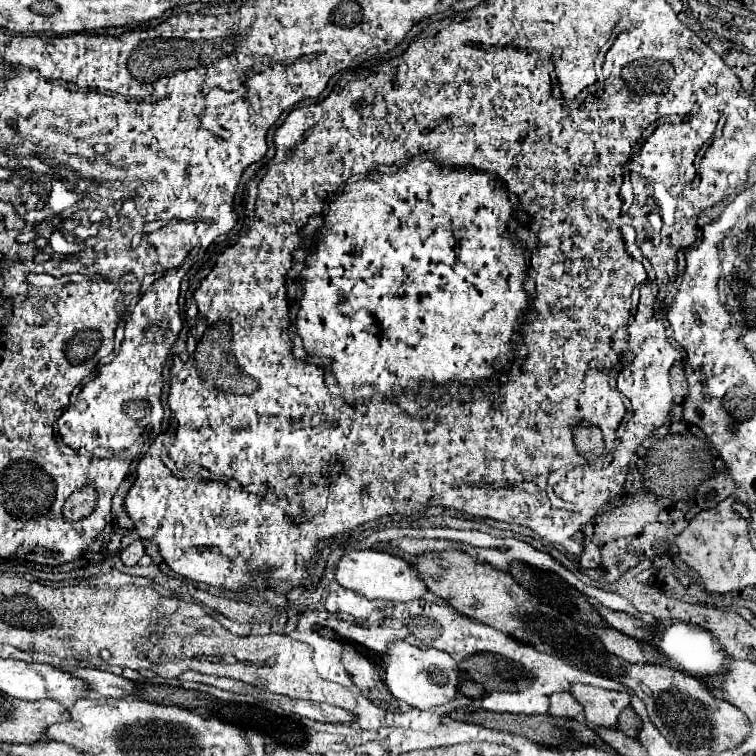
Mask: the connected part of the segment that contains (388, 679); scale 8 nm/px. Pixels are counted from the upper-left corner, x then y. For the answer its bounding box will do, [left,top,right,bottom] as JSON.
[383,640,459,710]

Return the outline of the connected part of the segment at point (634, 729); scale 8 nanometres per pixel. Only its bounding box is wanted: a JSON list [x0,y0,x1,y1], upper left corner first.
[617,706,641,736]

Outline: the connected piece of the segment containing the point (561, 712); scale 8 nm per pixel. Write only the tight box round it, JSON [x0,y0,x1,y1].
[549,692,581,718]

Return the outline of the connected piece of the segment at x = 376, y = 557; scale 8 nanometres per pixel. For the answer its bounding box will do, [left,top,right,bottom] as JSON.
[335,550,427,602]

